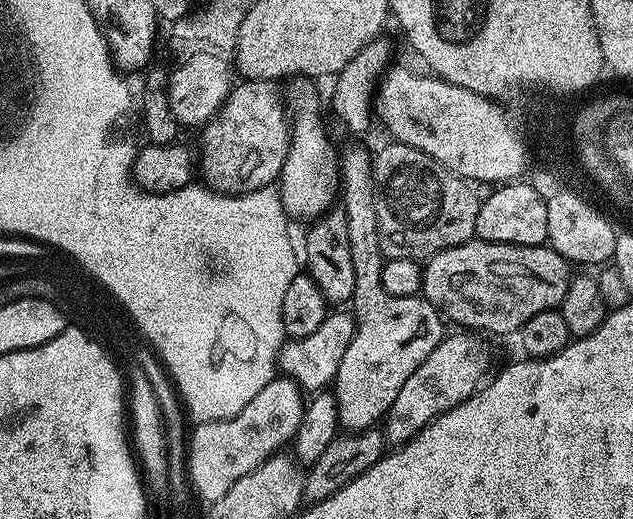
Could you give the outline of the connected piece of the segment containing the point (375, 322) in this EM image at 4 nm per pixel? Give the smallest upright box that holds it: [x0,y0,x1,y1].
[333,145,445,431]

